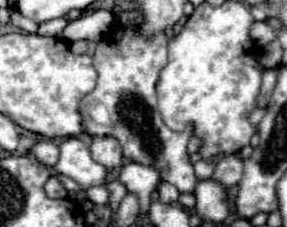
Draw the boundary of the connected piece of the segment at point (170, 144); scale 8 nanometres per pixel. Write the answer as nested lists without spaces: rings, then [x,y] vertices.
[[[116,30],[106,36],[94,52],[94,66],[98,70],[96,88],[84,96],[80,110],[90,136],[116,136],[126,158],[138,164],[158,166],[162,180],[174,184],[178,192],[194,192],[198,180],[186,152],[192,128],[172,132],[162,122],[156,106],[156,82],[160,70],[166,66],[166,50],[168,38],[164,32],[144,38],[136,30]]]

